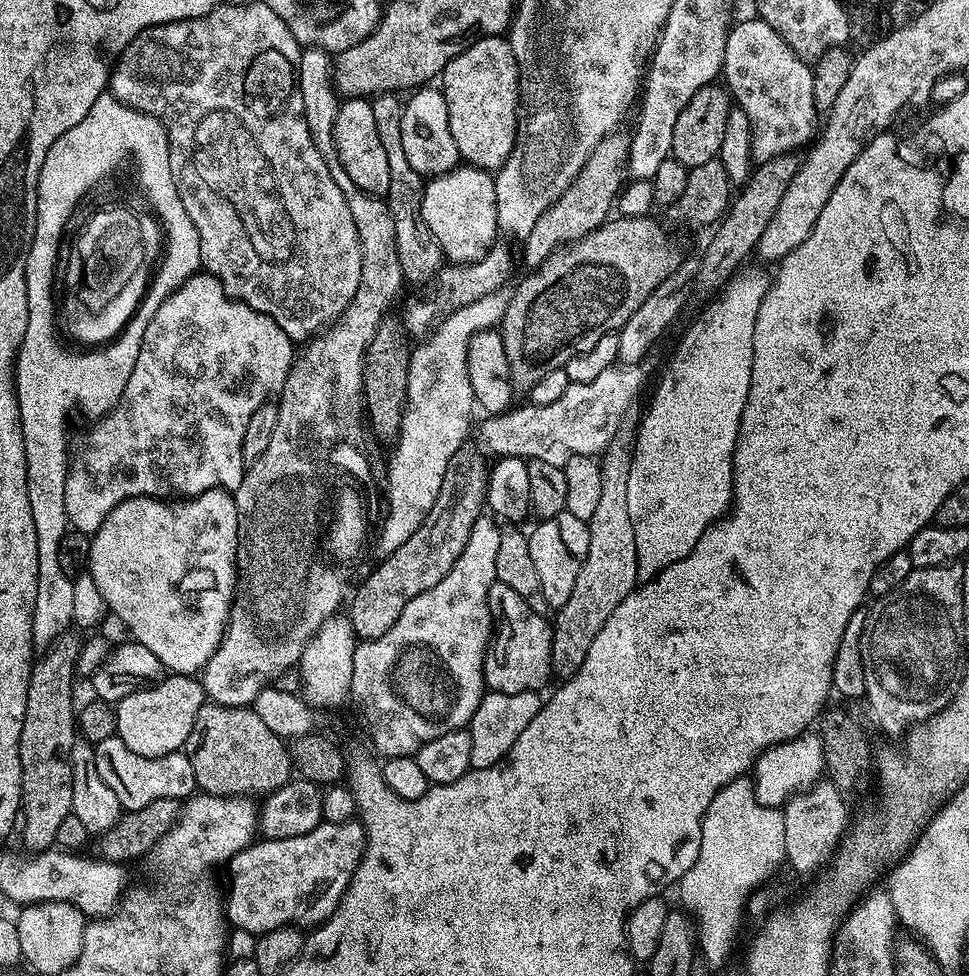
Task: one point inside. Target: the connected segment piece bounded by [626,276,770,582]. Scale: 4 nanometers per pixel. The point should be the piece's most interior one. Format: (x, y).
(681, 475)

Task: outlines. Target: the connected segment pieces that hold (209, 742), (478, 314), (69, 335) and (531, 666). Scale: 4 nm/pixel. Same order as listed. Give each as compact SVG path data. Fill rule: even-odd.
M205 702L197 710L195 735L200 736L200 741L190 755L196 787L201 793L263 798L293 779L289 745L266 726L251 707L227 708L225 704Z
M497 290L454 310L436 327L428 339L417 343L420 345L416 349L414 347L411 349L408 358L408 405L404 408L402 430L394 446L396 454L388 466L388 517L384 520L384 533L380 536L381 553L387 554L398 550L398 546L402 546L402 542L406 542L406 538L410 538L410 534L414 534L414 530L422 526L434 502L438 502L442 482L455 461L452 459L455 458L456 451L463 446L464 439L467 436L469 439L474 428L472 408L475 409L477 403L474 398L474 386L470 384L468 347L476 333L495 329L504 319L509 297L507 291L504 293L504 290Z
M111 94L100 96L98 102L94 102L94 106L90 106L90 114L86 114L86 118L82 118L82 122L78 122L78 126L70 126L70 130L66 130L66 134L62 134L62 138L58 138L58 142L54 142L54 146L50 146L50 154L46 154L46 162L42 162L42 170L38 174L36 225L32 235L32 245L28 247L28 257L26 258L28 321L26 322L24 341L14 361L14 379L16 382L16 397L18 398L20 421L22 422L22 438L24 439L24 449L26 450L26 478L28 479L28 493L30 494L30 510L34 514L34 530L38 534L38 598L34 602L34 618L32 619L33 644L40 640L48 648L54 642L54 638L58 638L58 634L69 631L75 621L74 580L73 577L62 574L62 566L58 566L58 546L62 542L64 533L69 531L70 528L68 515L66 514L66 482L68 481L68 473L70 471L70 463L68 464L68 415L75 408L85 408L86 411L93 412L94 415L98 416L97 418L112 412L116 404L119 403L120 396L126 390L126 382L130 382L130 374L134 374L134 362L138 362L138 350L144 344L144 335L148 333L148 329L152 326L152 319L158 310L158 306L162 306L162 302L166 302L166 298L170 293L179 290L190 277L197 275L201 268L200 235L194 226L194 222L190 222L190 214L186 214L186 206L182 206L182 198L178 198L178 186L174 186L174 174L170 174L168 132L164 129L164 124L150 114L139 112L123 104L117 96ZM124 152L136 152L136 156L139 157L140 168L143 168L144 177L143 195L146 197L158 224L164 226L160 230L160 234L148 234L148 238L140 238L140 246L138 246L138 240L134 240L134 244L126 242L126 238L118 238L116 240L118 232L122 232L122 236L128 236L128 224L134 226L134 212L136 212L137 202L132 202L128 206L128 210L90 210L90 206L86 208L86 198L84 198L84 210L82 210L82 197L85 193L85 188L87 188L88 184L92 184L93 180L96 180L96 177L100 176L107 168L111 168L119 154ZM118 244L122 244L122 246L136 246L136 248L118 250L116 248ZM132 260L140 260L141 270L148 272L148 280L152 283L148 288L148 292L140 292L137 296L132 292L124 292L126 272L118 272L118 266L131 265ZM124 308L133 308L136 311L129 324L124 324Z
M499 582L488 591L488 609L492 615L492 639L484 656L484 683L502 694L540 692L552 676L550 650L552 626L547 615L535 612L510 586Z

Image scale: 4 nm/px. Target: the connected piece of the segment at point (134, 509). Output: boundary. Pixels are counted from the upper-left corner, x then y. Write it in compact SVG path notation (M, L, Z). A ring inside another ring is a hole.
M212 489L200 496L191 498L164 499L155 496L139 496L130 498L114 508L106 518L106 522L94 533L90 539L90 558L87 571L92 574L98 590L104 595L107 611L116 615L122 623L128 627L128 632L133 641L146 650L152 651L162 663L165 669L173 673L191 676L203 669L204 663L214 654L214 650L220 645L224 636L224 625L228 623L228 612L232 608L232 593L236 587L236 531L238 530L238 510L236 501L227 491Z

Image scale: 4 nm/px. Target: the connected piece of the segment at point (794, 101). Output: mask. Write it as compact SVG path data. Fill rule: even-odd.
M753 18L753 20L744 20L741 24L739 21L733 23L732 27L728 29L722 80L732 93L735 103L746 114L748 126L752 130L754 152L761 161L795 153L808 139L811 141L817 135L816 119L818 119L818 113L814 106L812 73L813 69L810 67L809 61L799 56L788 45L786 38L774 26L767 24L765 20Z

